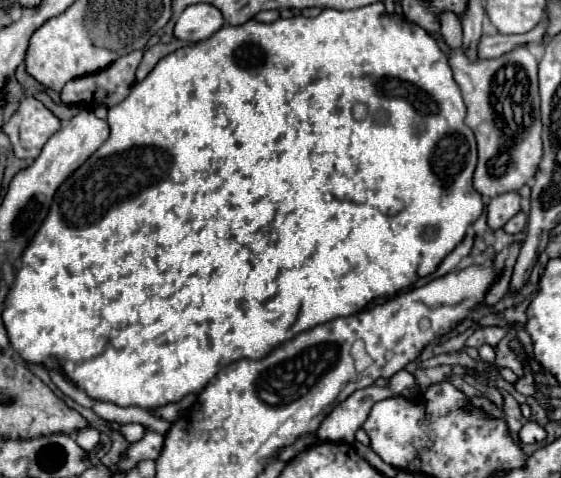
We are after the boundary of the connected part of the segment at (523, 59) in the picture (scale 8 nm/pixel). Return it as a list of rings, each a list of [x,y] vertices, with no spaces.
[[[435,37],[441,49],[449,57],[453,77],[461,87],[467,117],[465,123],[473,129],[479,161],[473,173],[473,187],[487,197],[521,189],[529,179],[535,177],[541,155],[541,113],[539,113],[539,91],[537,91],[537,59],[527,47],[519,47],[497,59],[471,63],[459,49],[449,49],[443,39]]]

